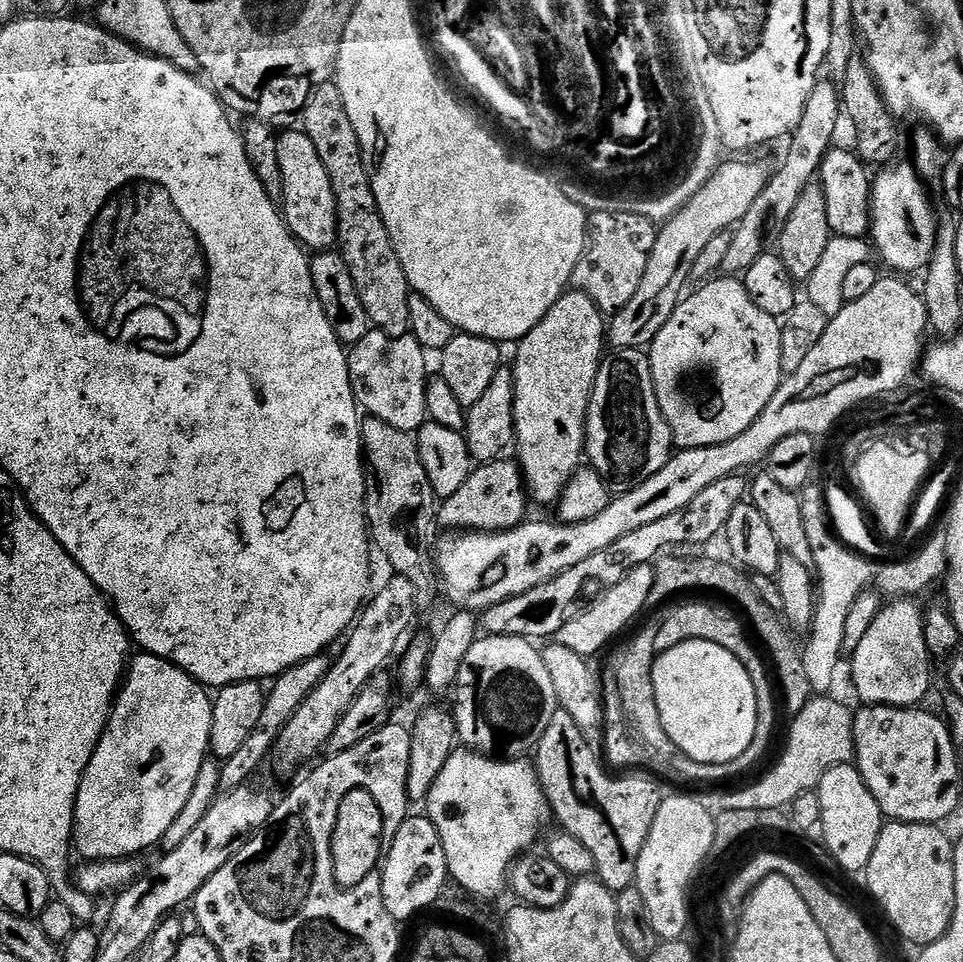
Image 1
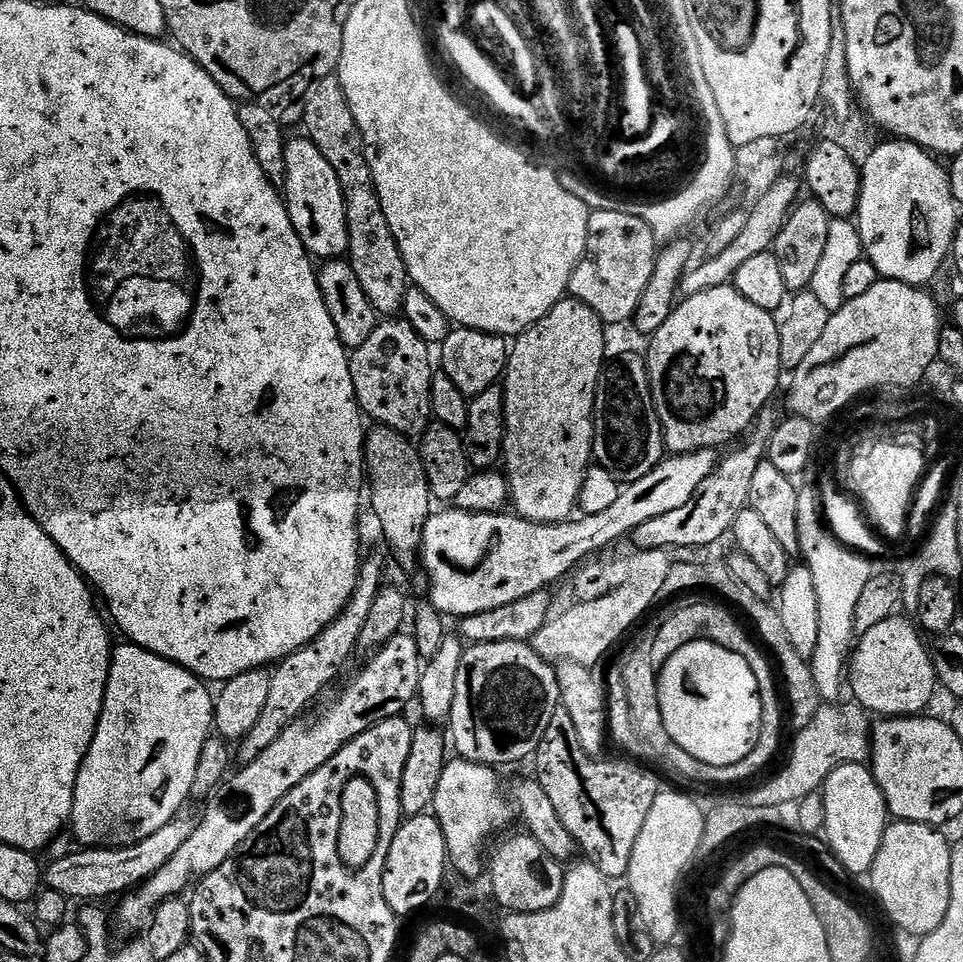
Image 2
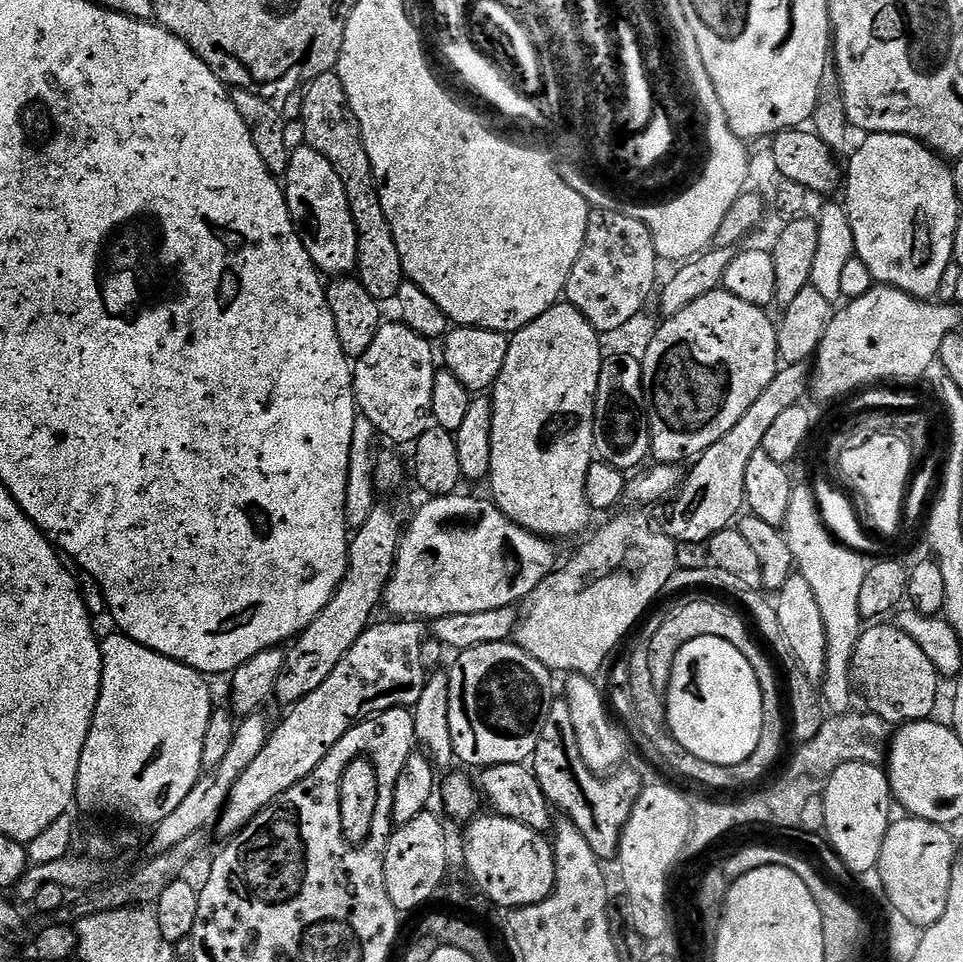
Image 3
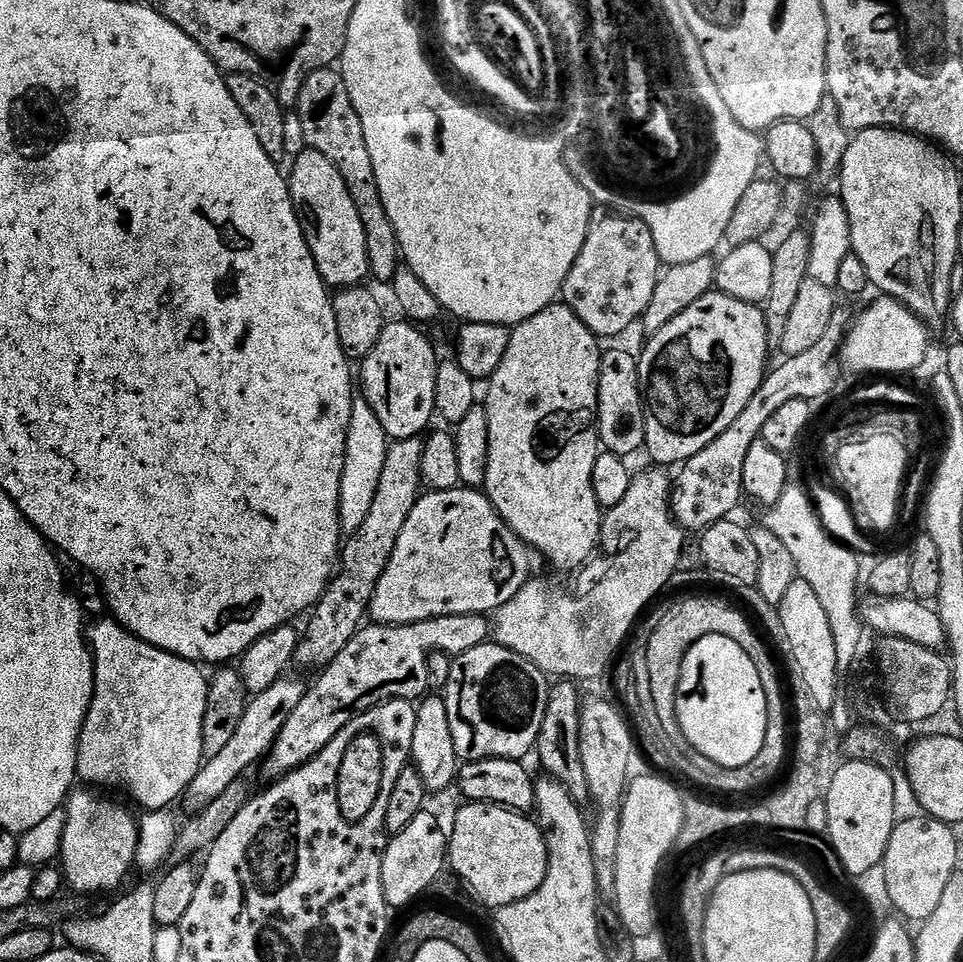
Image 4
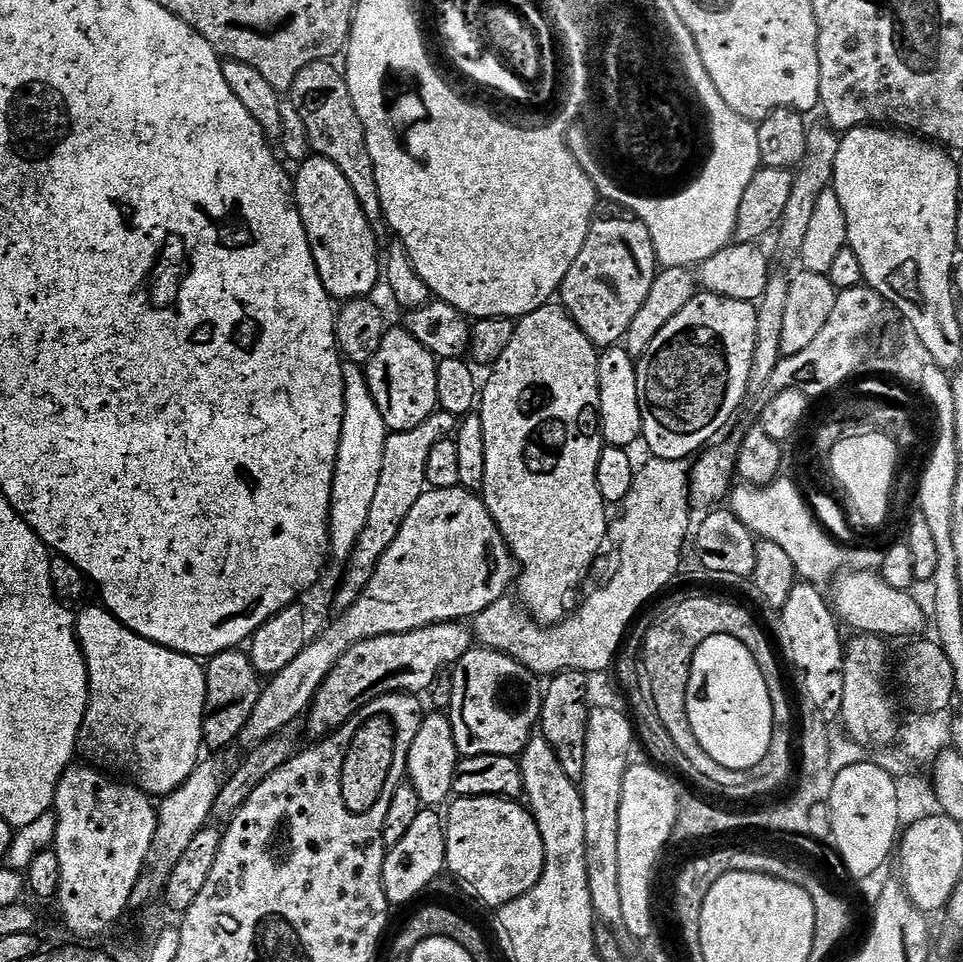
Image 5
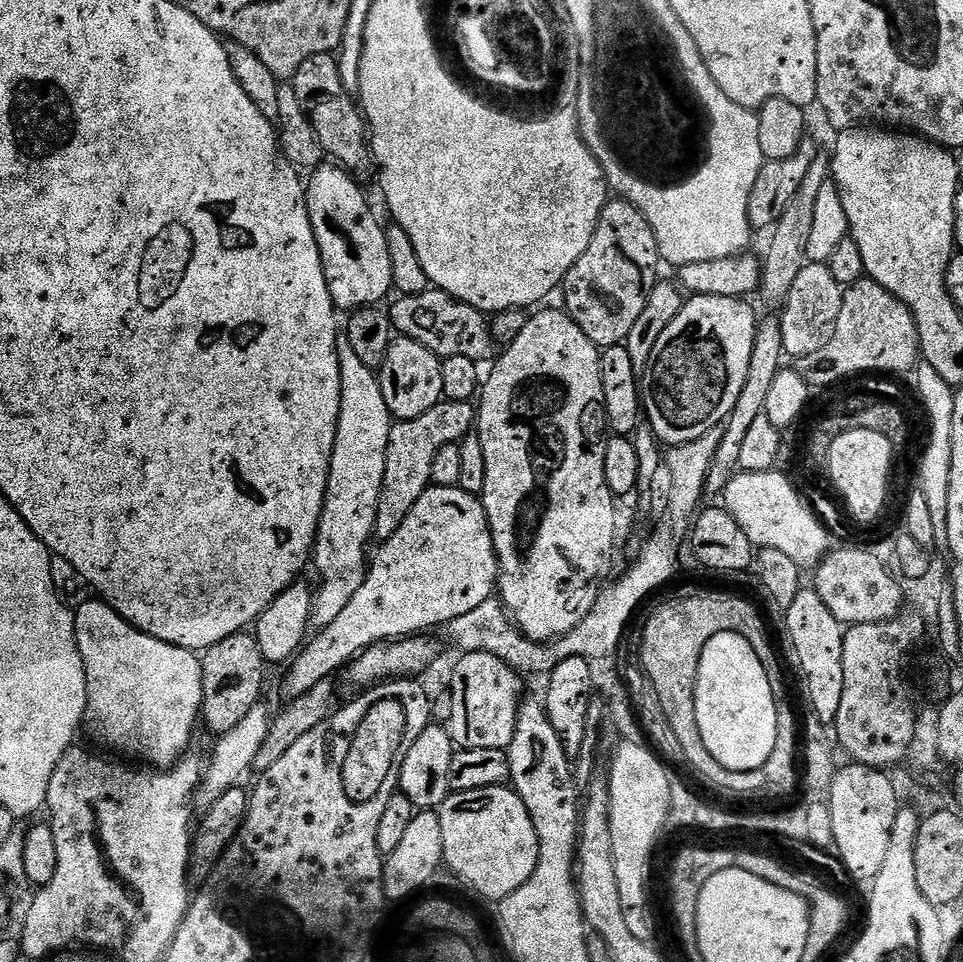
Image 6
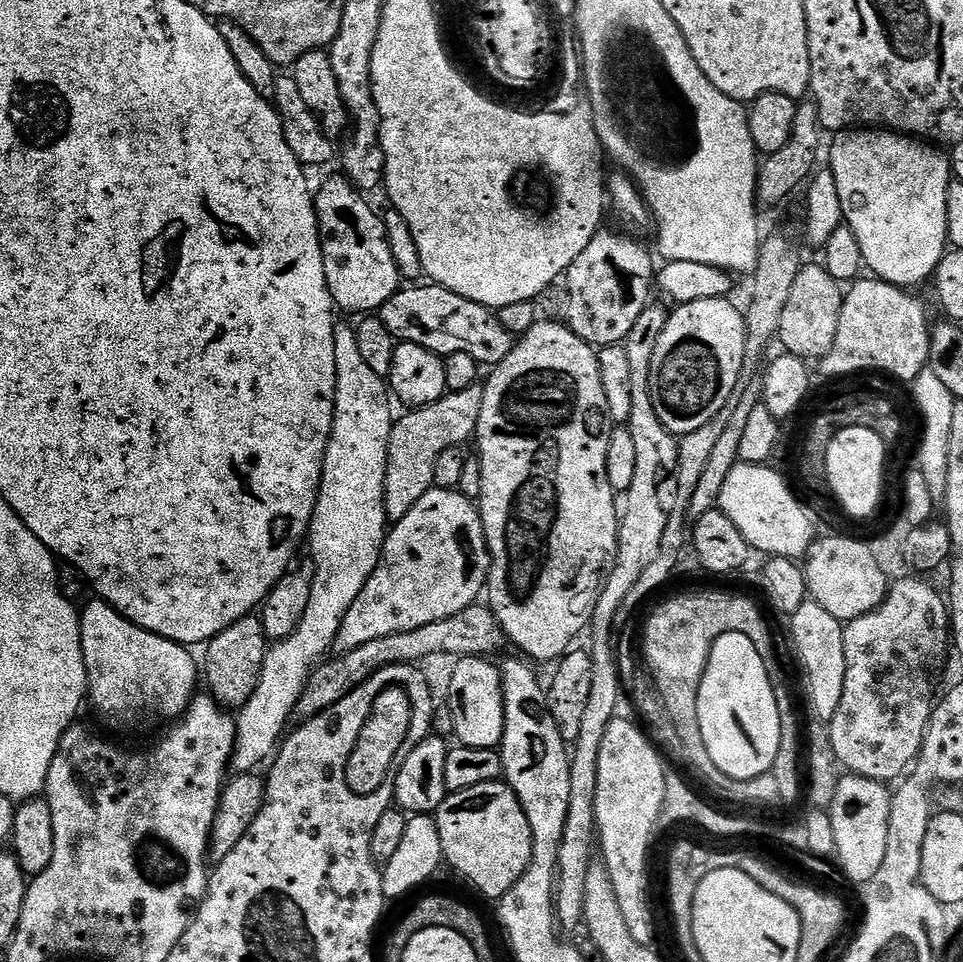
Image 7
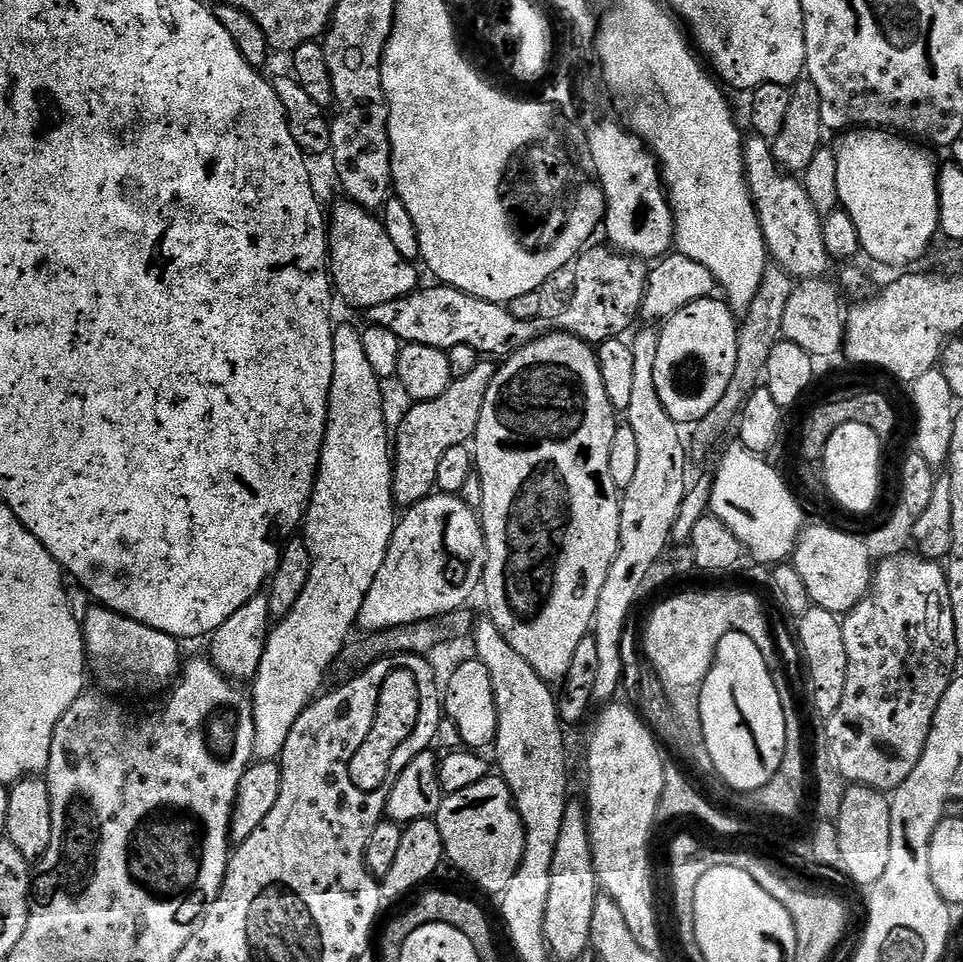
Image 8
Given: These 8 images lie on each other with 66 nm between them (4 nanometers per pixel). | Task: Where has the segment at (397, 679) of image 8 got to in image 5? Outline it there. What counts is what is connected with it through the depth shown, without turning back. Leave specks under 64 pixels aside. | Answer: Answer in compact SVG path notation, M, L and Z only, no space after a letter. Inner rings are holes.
M378 712L378 714L370 714L358 734L354 736L352 740L352 746L348 750L348 756L346 756L346 766L344 766L344 778L342 778L342 790L344 790L344 808L350 812L350 814L368 814L372 812L373 808L376 808L376 804L380 803L381 796L384 796L385 788L388 788L388 779L392 774L392 768L394 765L394 758L396 758L396 744L398 744L398 728L396 728L395 717L390 712Z

